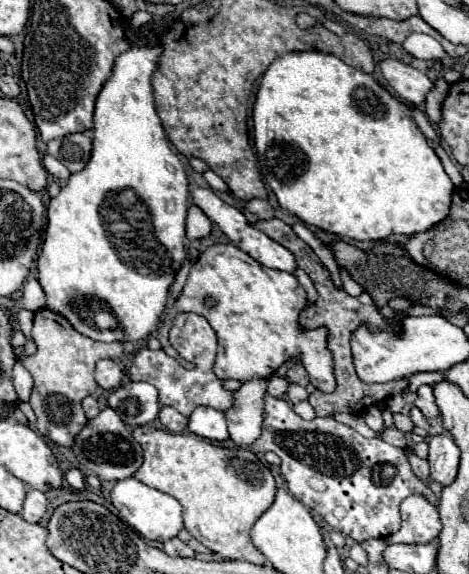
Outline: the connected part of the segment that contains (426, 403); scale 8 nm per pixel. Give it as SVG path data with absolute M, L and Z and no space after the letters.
M421 385L421 387L417 389L415 405L421 409L421 413L423 413L427 419L437 419L437 417L439 417L439 407L435 405L435 397L433 397L431 385Z

